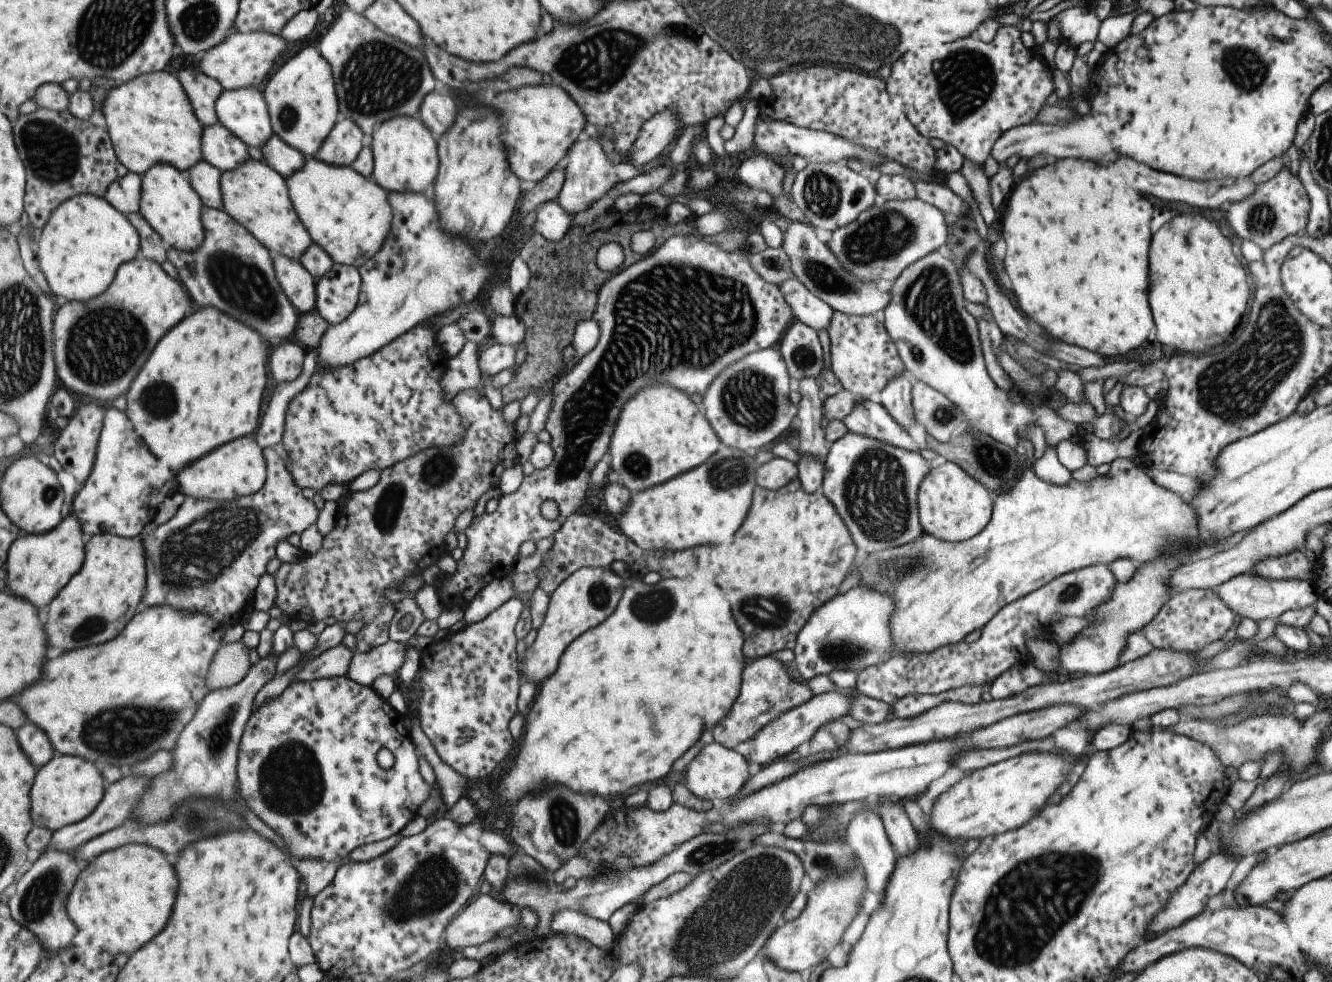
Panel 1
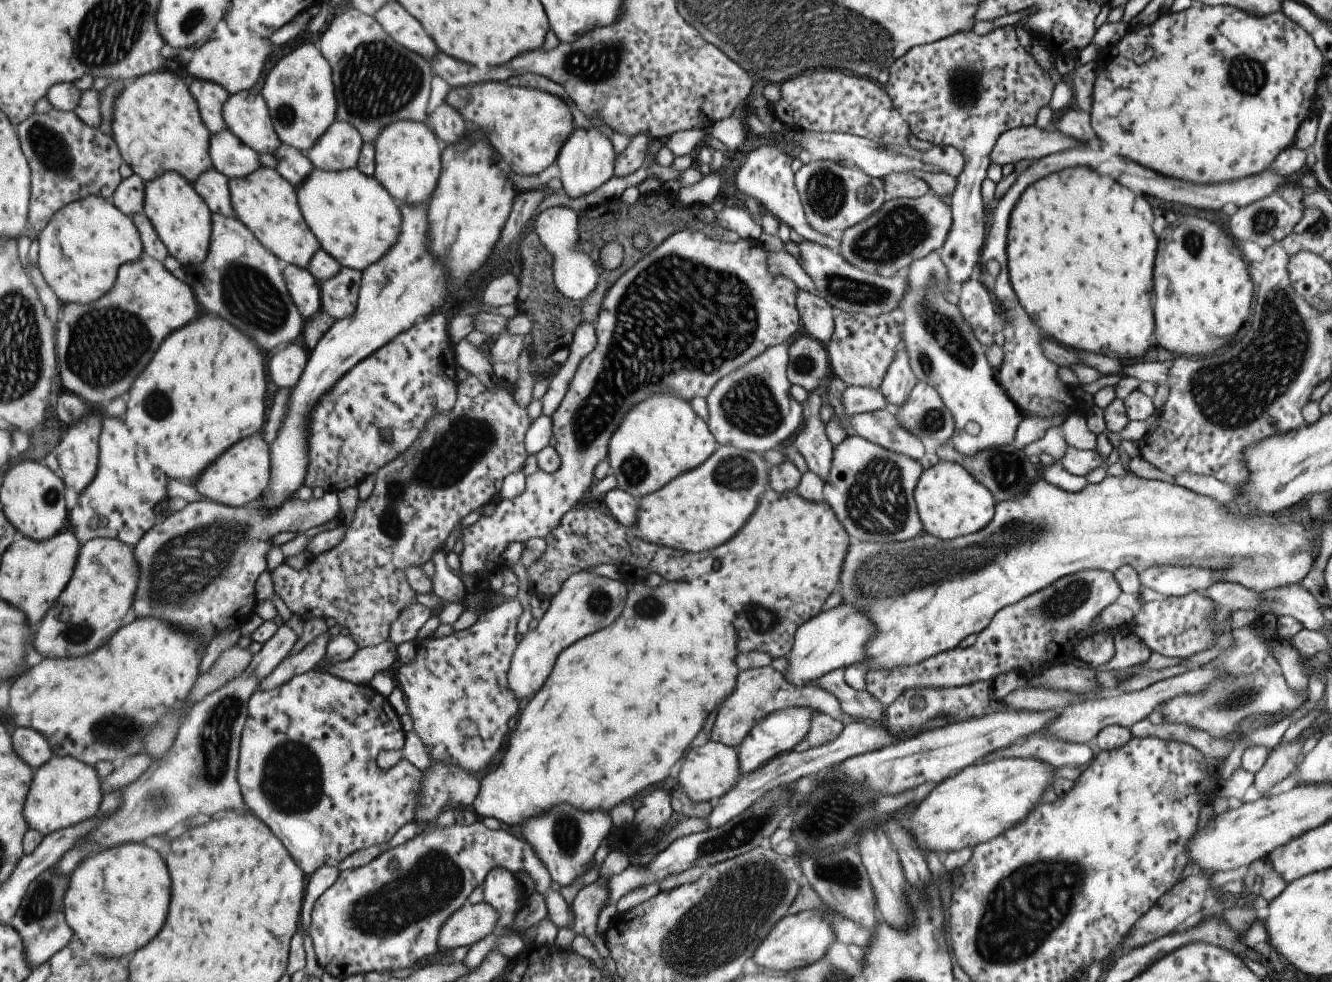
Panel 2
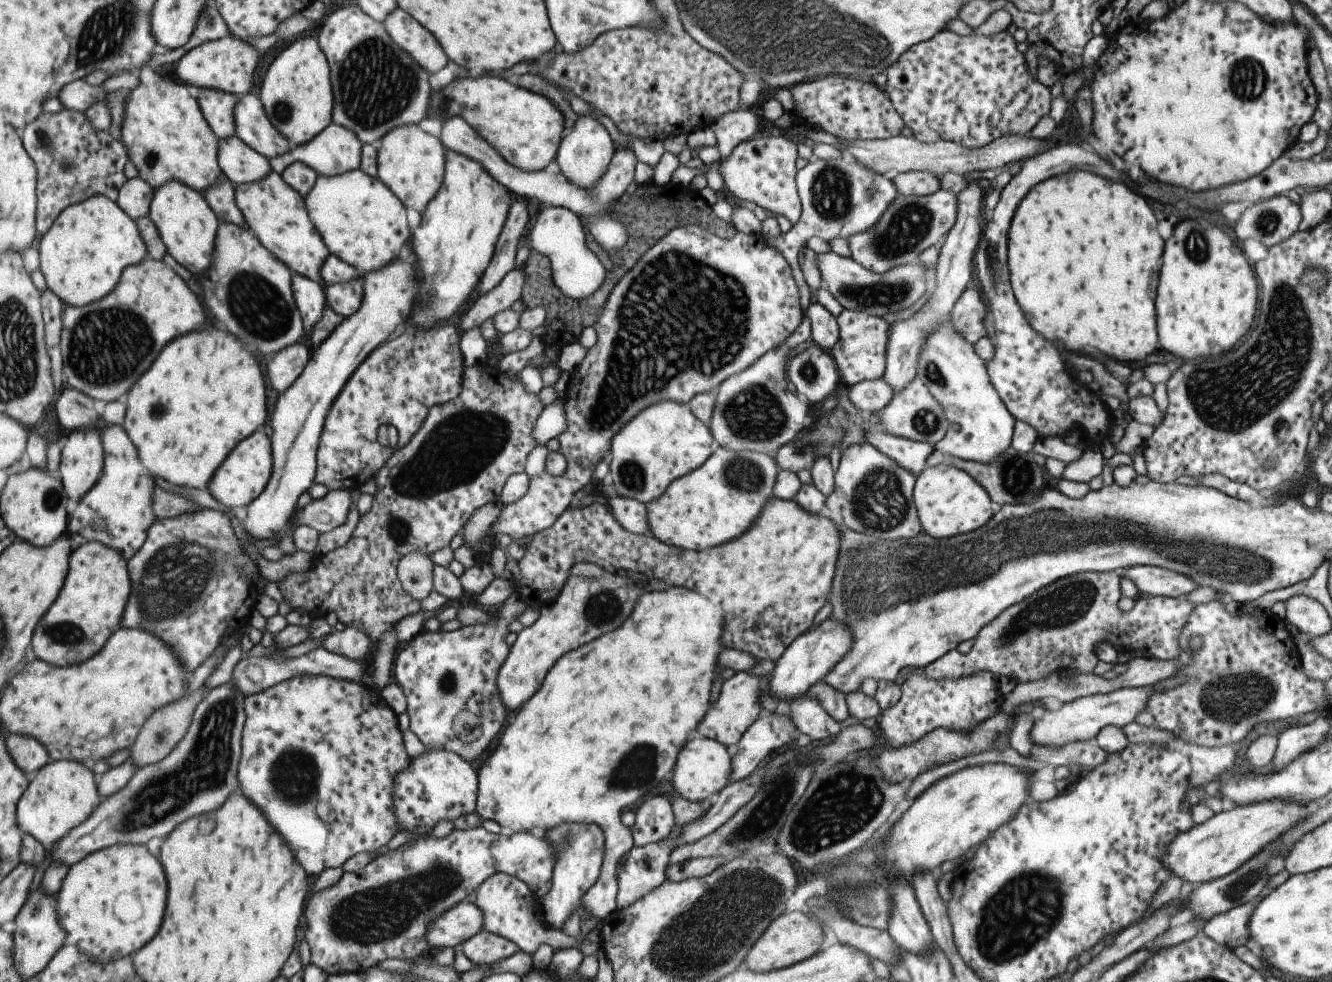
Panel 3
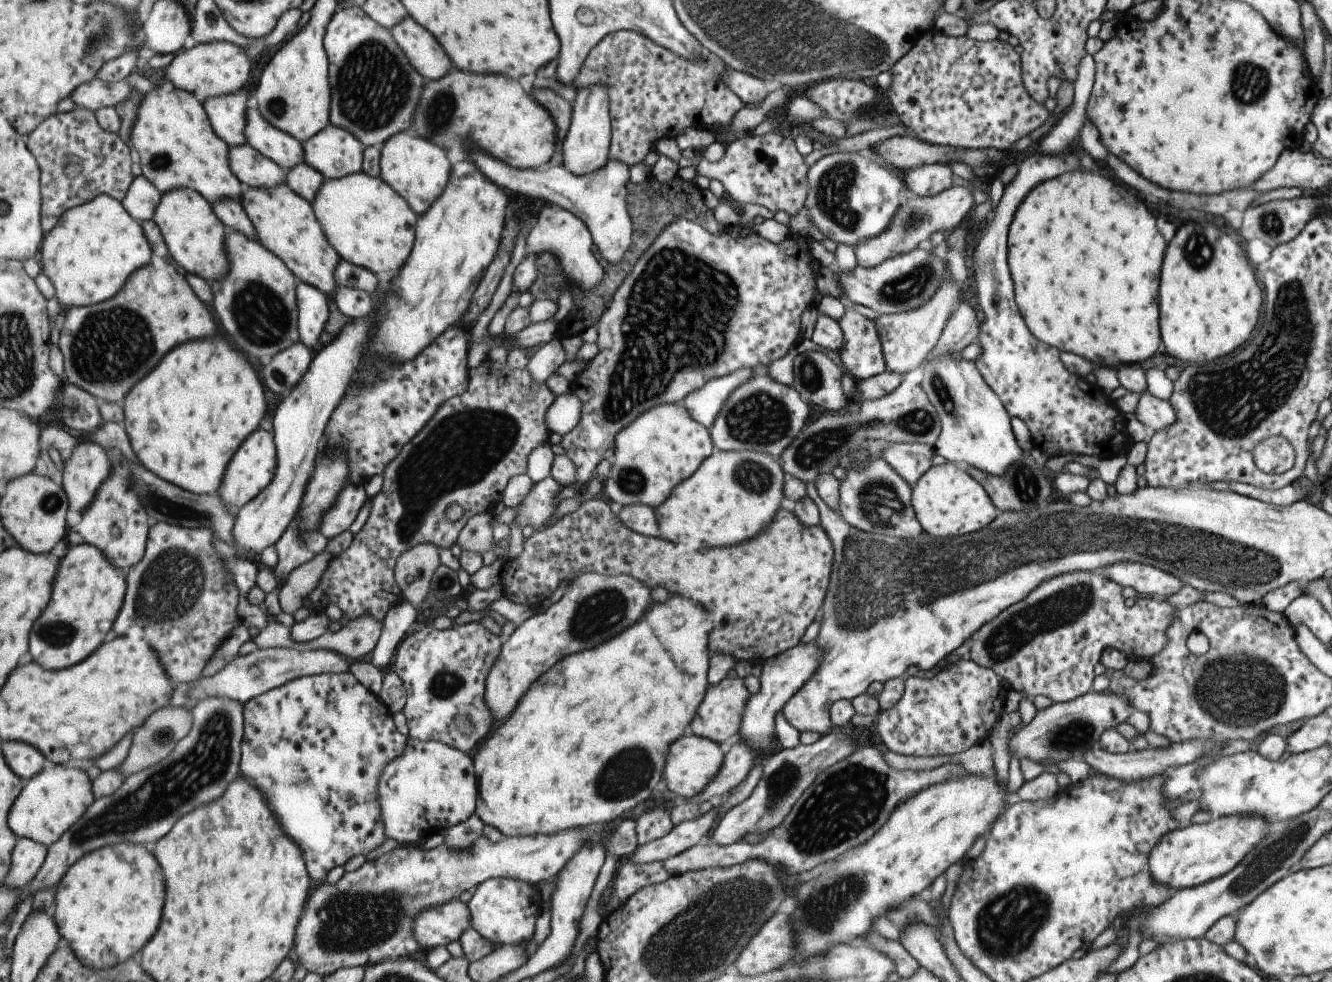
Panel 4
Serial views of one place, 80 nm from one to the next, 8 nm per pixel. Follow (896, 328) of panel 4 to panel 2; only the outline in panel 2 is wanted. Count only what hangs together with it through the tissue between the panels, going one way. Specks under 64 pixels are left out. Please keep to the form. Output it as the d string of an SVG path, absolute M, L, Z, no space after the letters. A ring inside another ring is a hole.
M1011 25L995 27L983 36L975 35L972 31L955 33L934 43L914 46L896 58L888 68L884 90L895 110L906 120L910 133L917 140L927 140L933 145L951 145L964 156L964 167L959 176L956 176L956 185L950 198L952 221L939 250L941 260L946 266L946 277L952 288L952 296L955 296L962 282L976 271L985 240L983 224L988 216L982 203L980 184L986 177L991 148L1002 132L1033 125L1039 108L1048 104L1053 86L1048 72L1041 69L1019 44ZM900 342L900 347L895 353L892 363L887 367L879 388L879 392L883 395L890 410L898 409L905 402L916 381L906 359L904 347Z

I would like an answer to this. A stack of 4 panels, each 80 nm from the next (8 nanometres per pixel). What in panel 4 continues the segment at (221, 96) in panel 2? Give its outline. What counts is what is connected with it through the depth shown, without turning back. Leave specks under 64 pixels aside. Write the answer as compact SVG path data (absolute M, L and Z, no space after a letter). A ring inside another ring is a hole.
M239 92L235 95L211 97L203 103L210 116L210 123L230 146L247 143L246 114L249 113L249 109L245 107L247 99L248 96Z

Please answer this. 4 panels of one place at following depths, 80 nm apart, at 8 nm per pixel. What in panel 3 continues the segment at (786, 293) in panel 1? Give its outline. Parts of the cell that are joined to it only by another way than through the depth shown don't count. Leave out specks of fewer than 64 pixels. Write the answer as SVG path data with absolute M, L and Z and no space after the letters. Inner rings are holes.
M809 303L803 311L809 321L810 341L821 349L829 352L837 342L838 326L834 316L831 316L824 305Z

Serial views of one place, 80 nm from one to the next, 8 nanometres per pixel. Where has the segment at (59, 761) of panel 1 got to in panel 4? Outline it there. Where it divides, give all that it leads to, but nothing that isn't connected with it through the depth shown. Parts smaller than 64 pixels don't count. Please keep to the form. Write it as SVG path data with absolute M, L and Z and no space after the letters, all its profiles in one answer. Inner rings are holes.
M55 765L54 768L42 770L25 785L22 793L13 805L8 818L11 830L18 837L27 837L50 847L54 845L83 815L87 809L97 800L94 793L94 781L88 771L81 768Z

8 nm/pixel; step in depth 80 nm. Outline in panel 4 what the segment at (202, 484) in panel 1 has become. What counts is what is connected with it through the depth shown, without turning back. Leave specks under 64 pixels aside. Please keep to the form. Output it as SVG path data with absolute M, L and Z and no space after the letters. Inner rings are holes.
M255 432L247 442L243 442L243 450L235 454L231 462L231 470L227 470L227 482L219 488L219 496L229 506L237 510L242 509L246 504L257 498L271 486L278 470L278 450L274 443L273 432Z

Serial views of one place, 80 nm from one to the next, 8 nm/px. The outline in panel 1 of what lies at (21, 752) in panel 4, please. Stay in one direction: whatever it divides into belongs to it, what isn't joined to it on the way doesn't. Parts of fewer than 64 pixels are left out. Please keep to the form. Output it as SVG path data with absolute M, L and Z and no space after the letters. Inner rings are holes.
M28 723L19 732L19 744L38 768L48 764L57 754L49 736L35 724Z

